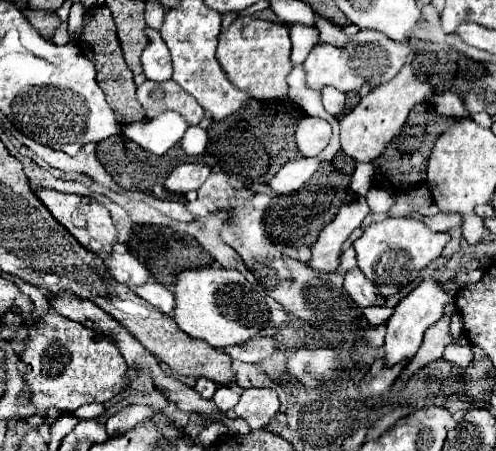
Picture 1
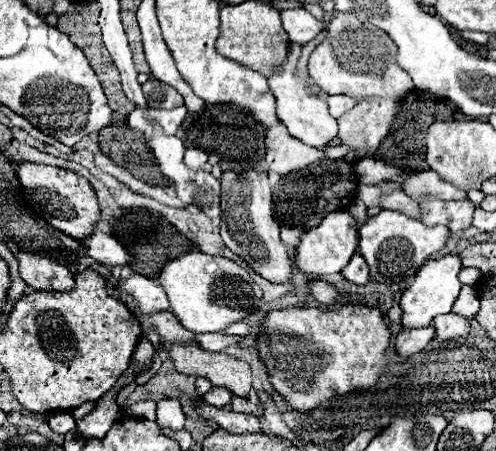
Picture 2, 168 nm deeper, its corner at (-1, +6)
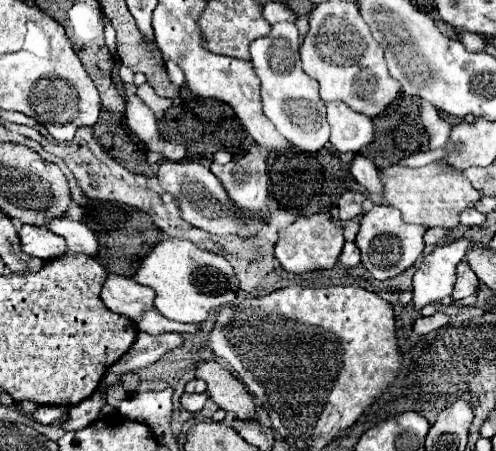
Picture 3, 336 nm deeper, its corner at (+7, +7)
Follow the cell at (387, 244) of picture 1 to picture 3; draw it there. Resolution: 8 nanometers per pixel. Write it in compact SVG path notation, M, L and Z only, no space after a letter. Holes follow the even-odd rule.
M386 204L374 206L370 212L366 212L360 220L360 232L356 236L356 246L362 252L362 264L364 268L376 278L376 280L388 280L410 268L420 254L424 252L424 226L406 224L402 220L402 214Z

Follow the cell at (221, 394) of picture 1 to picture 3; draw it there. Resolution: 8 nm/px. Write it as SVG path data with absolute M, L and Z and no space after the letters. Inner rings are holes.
M182 394L182 406L188 410L188 412L198 412L204 408L208 400L208 394Z

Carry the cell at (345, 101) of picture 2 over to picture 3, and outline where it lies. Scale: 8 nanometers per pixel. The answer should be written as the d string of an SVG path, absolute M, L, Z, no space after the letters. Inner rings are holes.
M328 102L326 108L332 126L330 142L338 152L358 152L372 142L372 118L354 112L344 102Z

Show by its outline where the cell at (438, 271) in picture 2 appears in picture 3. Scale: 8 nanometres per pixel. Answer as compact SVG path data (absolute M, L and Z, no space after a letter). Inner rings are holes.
M460 238L460 240L454 240L450 244L436 246L422 260L420 268L414 274L414 284L412 284L412 306L414 306L416 312L422 310L428 304L438 304L442 298L452 296L452 290L454 290L454 284L456 284L456 266L462 262L468 246L470 246L470 242L464 240L464 238Z

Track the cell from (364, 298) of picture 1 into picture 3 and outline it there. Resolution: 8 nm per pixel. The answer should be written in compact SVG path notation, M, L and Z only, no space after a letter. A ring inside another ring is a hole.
M354 242L344 244L344 250L340 254L340 262L344 264L344 268L354 268L360 264L360 250L356 248Z

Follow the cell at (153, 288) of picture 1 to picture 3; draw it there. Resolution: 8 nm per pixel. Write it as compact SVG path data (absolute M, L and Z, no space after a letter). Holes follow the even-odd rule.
M110 274L100 292L104 304L118 314L138 322L146 312L154 310L154 290L138 284L132 278Z

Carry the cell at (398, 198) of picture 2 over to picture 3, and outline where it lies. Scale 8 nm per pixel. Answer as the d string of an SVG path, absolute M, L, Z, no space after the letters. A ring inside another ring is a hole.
M356 154L356 158L352 160L352 166L350 166L350 174L364 186L364 190L366 190L364 196L368 200L372 200L374 204L384 204L384 194L382 194L384 188L382 188L380 174L368 158Z

